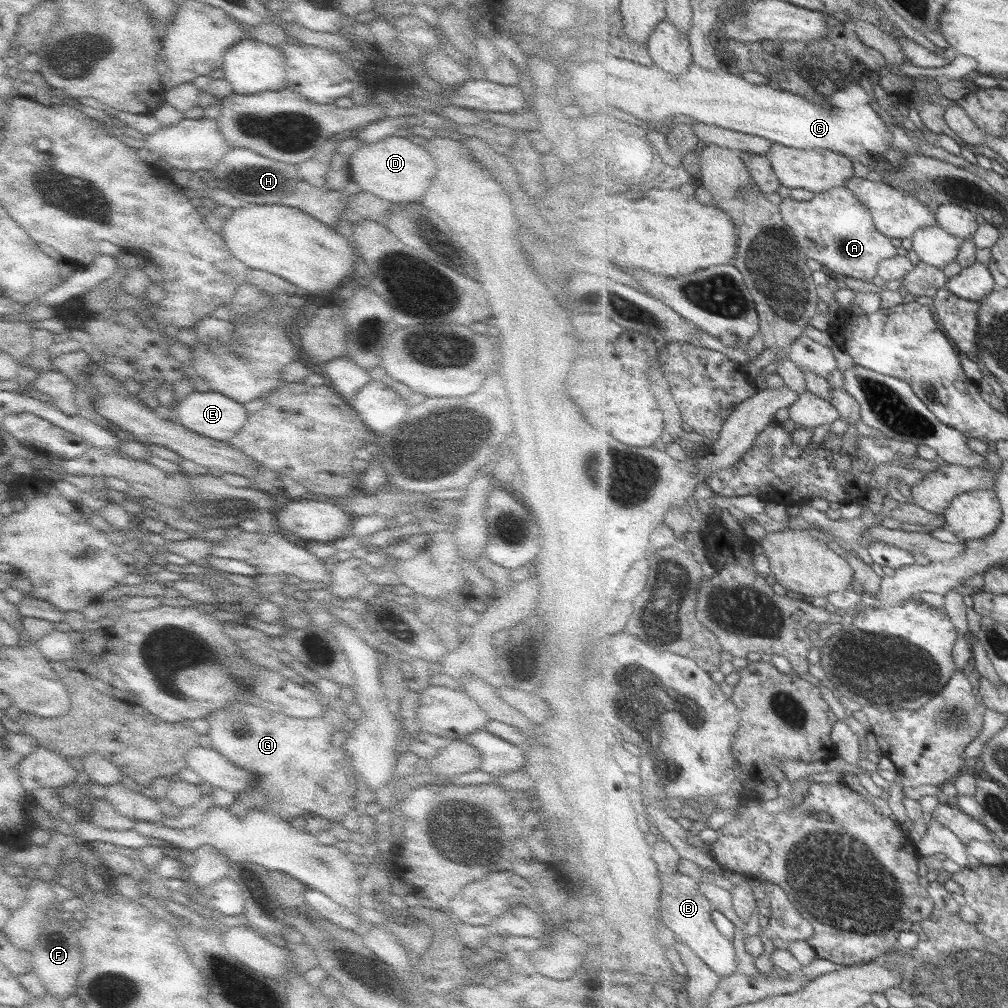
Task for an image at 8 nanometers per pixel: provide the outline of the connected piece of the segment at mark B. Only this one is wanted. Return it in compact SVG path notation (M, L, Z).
M680 872L674 874L661 873L664 882L662 891L662 918L668 929L691 946L704 962L711 966L720 976L736 974L738 969L738 950L735 941L726 937L717 928L714 920L712 903L702 890L701 882L690 875Z

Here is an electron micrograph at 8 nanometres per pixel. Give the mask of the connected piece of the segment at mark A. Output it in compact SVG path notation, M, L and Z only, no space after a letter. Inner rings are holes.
M849 187L816 193L811 201L786 197L780 208L787 227L796 233L809 258L835 273L870 283L879 276L882 261L898 256L894 240L878 230L870 208Z

